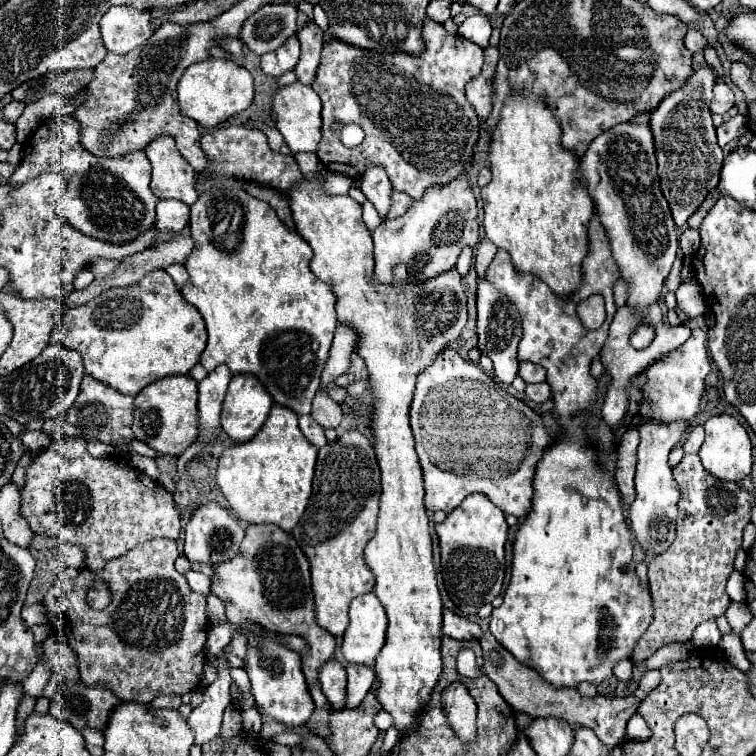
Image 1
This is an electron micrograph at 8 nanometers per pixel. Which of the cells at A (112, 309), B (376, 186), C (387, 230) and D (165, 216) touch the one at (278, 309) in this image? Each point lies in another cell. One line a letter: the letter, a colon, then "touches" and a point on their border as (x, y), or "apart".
A: touches (201, 317)
B: apart
C: apart
D: touches (190, 215)

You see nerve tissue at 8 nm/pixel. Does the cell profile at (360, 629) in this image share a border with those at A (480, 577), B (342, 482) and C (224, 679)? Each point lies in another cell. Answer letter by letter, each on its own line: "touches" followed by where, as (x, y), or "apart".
A: apart
B: touches (348, 610)
C: apart

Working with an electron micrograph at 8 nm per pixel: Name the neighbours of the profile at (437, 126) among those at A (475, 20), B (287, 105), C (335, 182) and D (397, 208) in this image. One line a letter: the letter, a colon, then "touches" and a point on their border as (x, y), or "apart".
A: touches (470, 40)
B: touches (320, 114)
C: touches (343, 175)
D: touches (405, 193)

